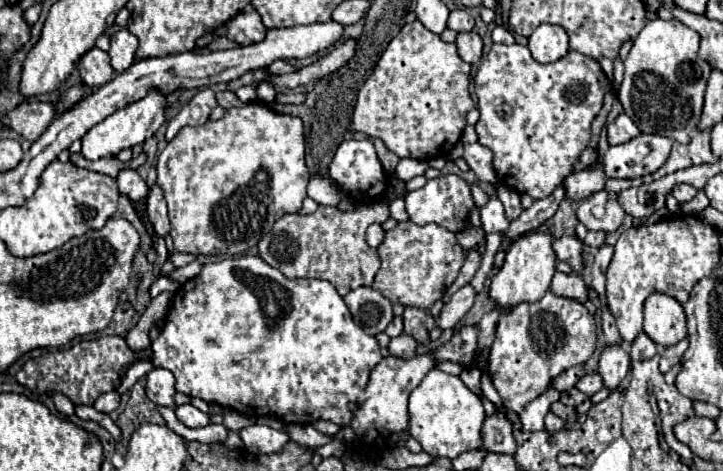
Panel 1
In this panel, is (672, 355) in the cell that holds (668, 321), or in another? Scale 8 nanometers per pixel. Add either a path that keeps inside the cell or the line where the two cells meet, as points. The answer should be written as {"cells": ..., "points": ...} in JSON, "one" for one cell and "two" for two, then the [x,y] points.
{"cells":"two","points":[[661,348],[672,347],[673,345],[676,345],[679,341],[682,341],[686,338]]}

